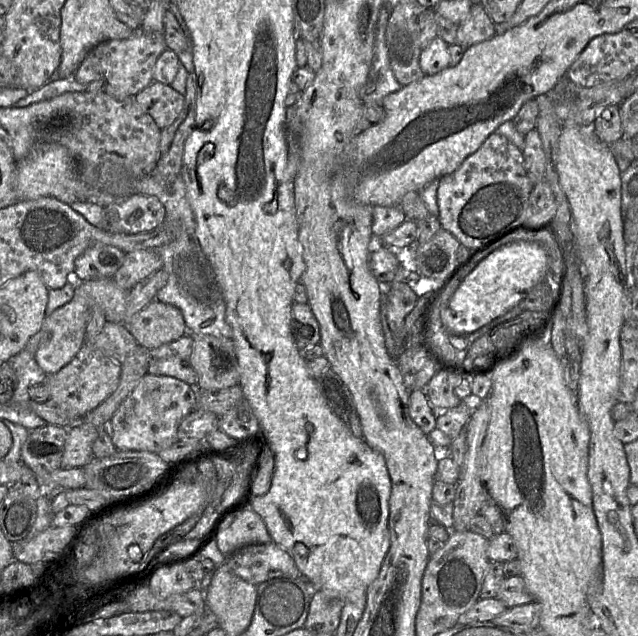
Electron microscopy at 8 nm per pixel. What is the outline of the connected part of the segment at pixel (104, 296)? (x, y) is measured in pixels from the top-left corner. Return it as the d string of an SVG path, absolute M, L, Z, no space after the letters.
M113 278L78 281L72 300L44 318L35 360L43 372L53 375L67 365L85 343L85 329L93 305L99 304L106 321L123 324L129 291L120 288Z

